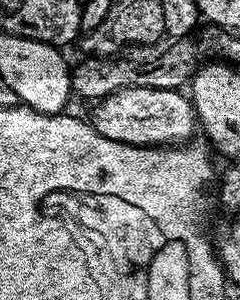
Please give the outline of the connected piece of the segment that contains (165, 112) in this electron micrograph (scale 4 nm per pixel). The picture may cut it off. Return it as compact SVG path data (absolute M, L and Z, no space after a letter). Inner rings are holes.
M123 87L111 95L101 98L92 106L87 120L95 132L103 139L115 139L115 143L128 145L147 145L150 147L177 147L188 142L198 128L199 122L193 111L192 100L184 92L175 89L156 89L155 87Z

